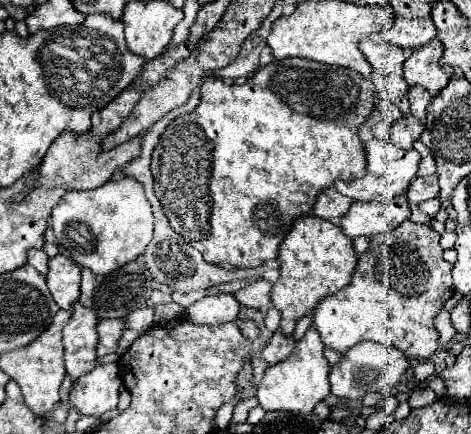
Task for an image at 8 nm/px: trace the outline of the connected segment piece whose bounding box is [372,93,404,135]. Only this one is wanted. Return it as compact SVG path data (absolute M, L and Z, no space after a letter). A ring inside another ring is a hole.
M378 93L375 97L375 107L378 109L378 121L372 125L374 135L390 135L394 122L404 117L402 111L386 97L380 97Z

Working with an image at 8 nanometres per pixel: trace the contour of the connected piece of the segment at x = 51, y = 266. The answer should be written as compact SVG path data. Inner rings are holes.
M58 253L48 263L46 285L60 309L72 311L72 305L80 297L80 267L68 259L66 255Z

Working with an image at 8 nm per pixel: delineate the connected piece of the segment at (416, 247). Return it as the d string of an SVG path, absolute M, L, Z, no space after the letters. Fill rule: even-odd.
M410 219L400 223L392 233L382 233L370 239L370 249L358 257L356 271L350 285L332 297L324 297L314 311L314 327L326 347L344 353L358 341L378 341L392 345L404 353L406 359L428 359L438 349L438 331L434 329L434 315L442 309L448 297L454 293L452 265L442 259L440 235L428 225L412 223Z

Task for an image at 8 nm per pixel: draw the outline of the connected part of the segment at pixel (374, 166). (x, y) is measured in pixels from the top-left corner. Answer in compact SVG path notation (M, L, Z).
M378 137L366 141L364 149L366 149L366 161L368 161L366 175L362 179L352 179L352 181L340 181L338 179L334 183L334 187L340 193L344 193L346 197L354 199L354 201L382 201L382 203L390 203L394 197L402 195L408 189L412 177L418 171L420 155L414 149L406 151L406 149L400 149L394 143L390 143L386 139L378 139Z

